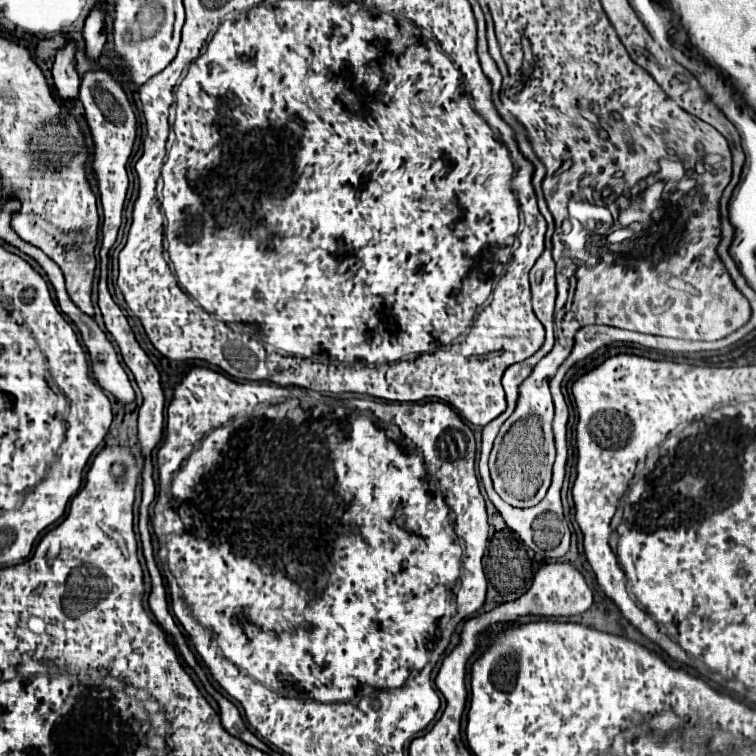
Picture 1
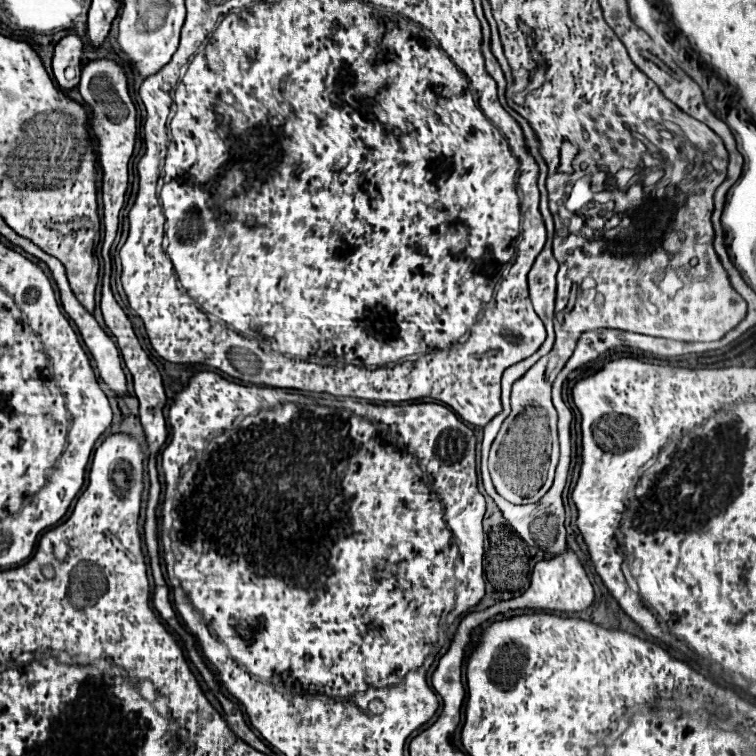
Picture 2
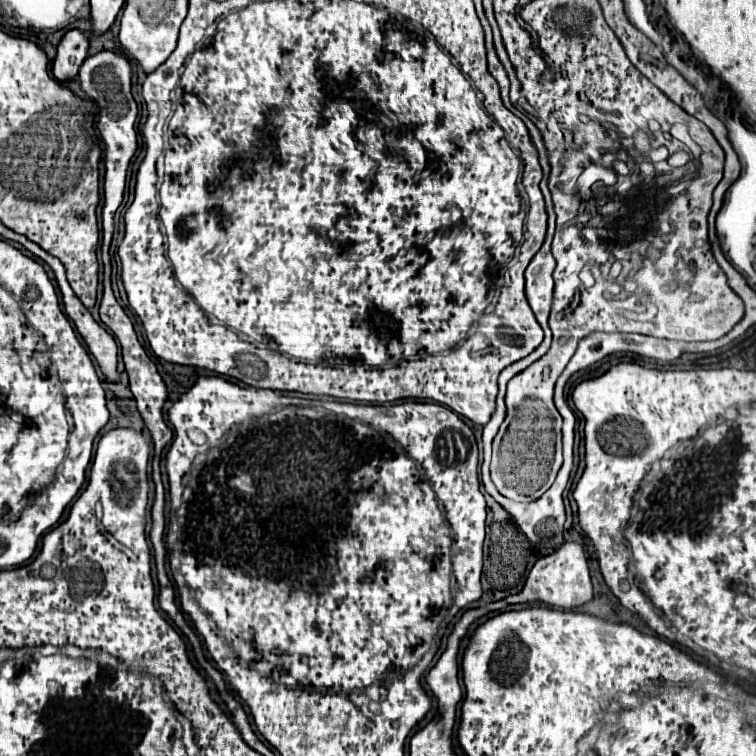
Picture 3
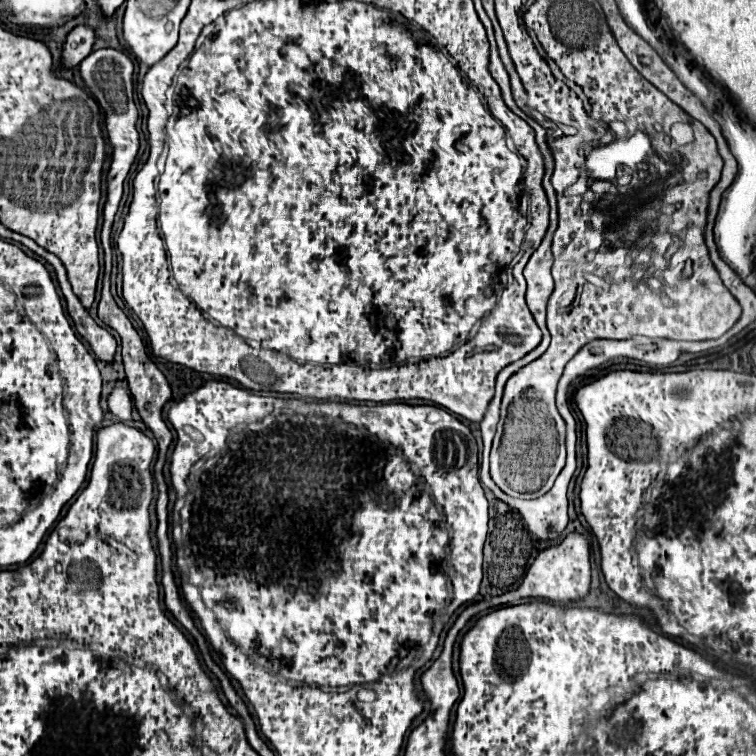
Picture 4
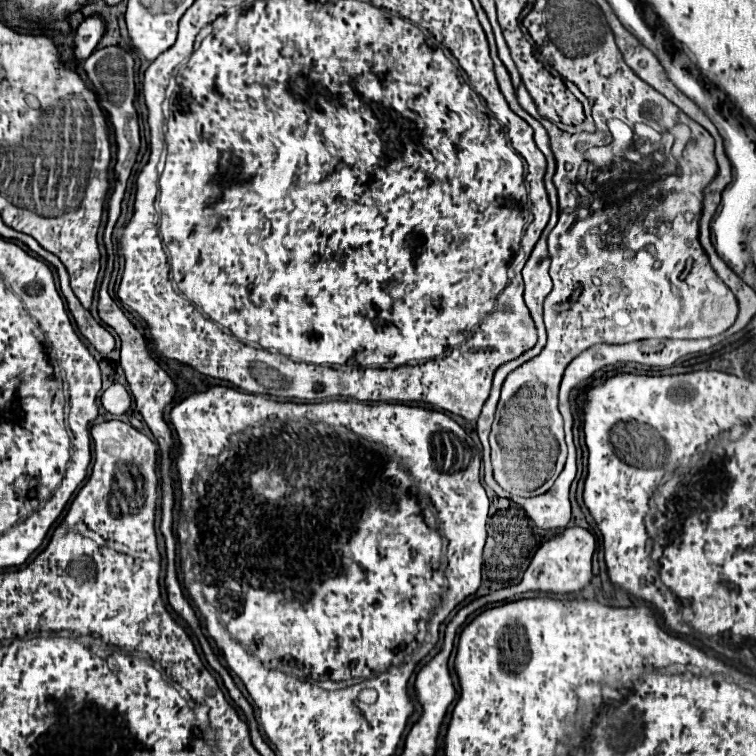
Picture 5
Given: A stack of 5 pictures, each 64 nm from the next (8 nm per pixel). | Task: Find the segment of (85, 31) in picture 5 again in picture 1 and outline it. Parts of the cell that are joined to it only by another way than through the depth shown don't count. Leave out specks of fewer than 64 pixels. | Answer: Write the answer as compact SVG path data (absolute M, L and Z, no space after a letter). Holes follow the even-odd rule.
M70 42L56 54L56 60L52 66L54 90L60 102L64 104L74 102L78 98L78 88L80 88L80 78L74 70L74 54L76 54L76 44Z

